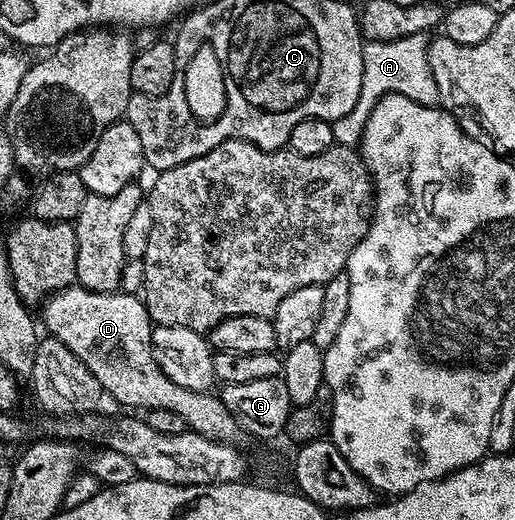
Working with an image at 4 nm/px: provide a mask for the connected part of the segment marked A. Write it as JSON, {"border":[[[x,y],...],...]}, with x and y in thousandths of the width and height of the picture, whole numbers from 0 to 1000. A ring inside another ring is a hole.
{"border":[[[788,73],[783,77],[720,77],[707,87],[705,165],[697,181],[697,196],[689,196],[678,223],[645,233],[647,267],[656,279],[691,279],[715,240],[717,221],[757,181],[835,204],[850,198],[849,167],[845,165],[845,150],[833,133],[831,106],[810,108],[802,85],[800,75]]]}

